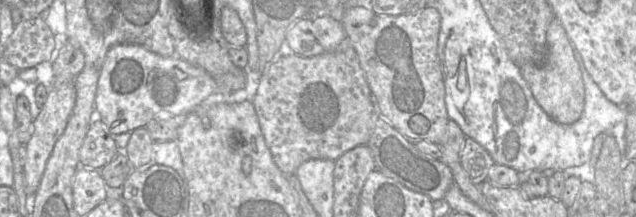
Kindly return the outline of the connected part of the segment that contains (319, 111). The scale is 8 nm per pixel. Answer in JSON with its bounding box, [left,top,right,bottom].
[252,37,378,175]

